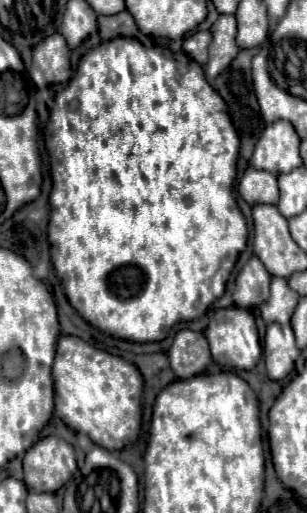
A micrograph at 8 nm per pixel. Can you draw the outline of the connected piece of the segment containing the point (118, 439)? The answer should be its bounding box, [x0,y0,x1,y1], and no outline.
[52,335,142,451]

